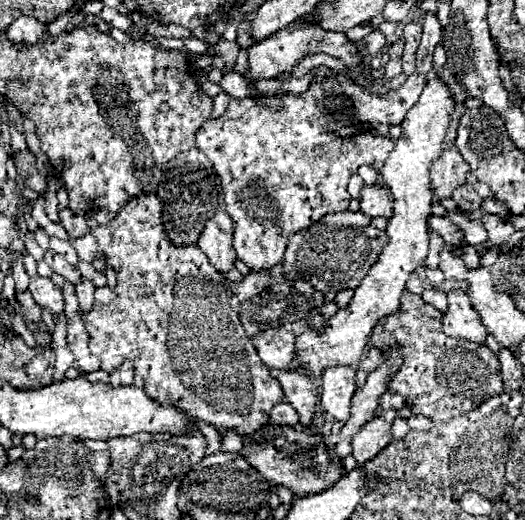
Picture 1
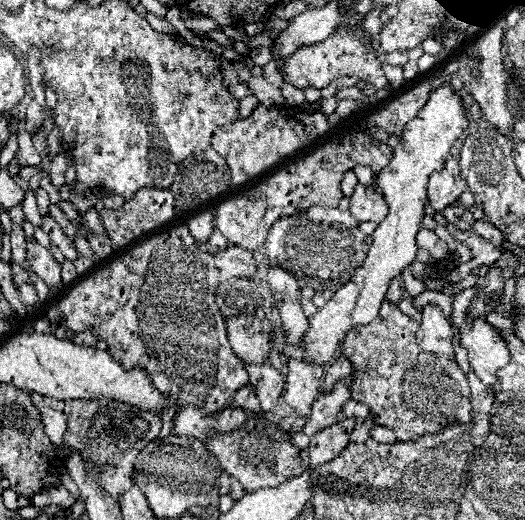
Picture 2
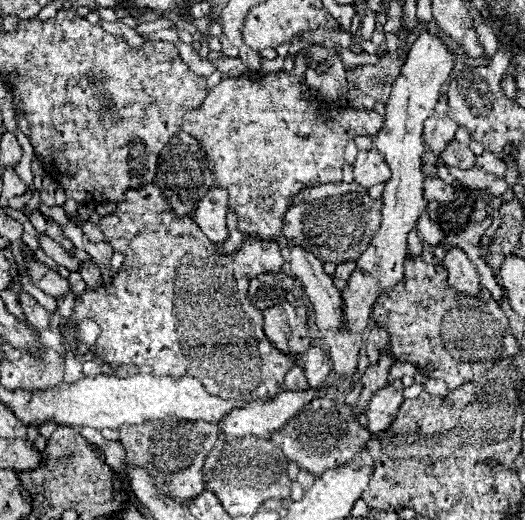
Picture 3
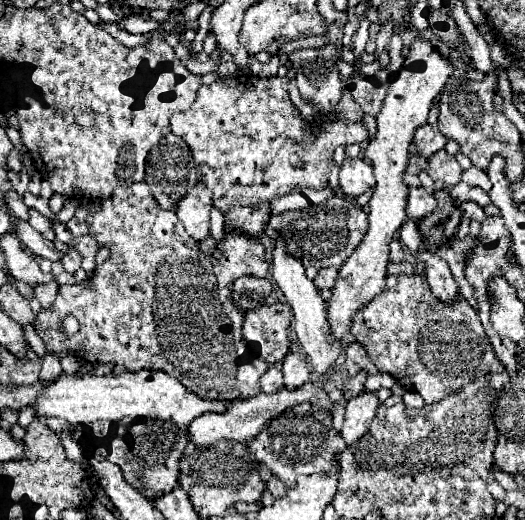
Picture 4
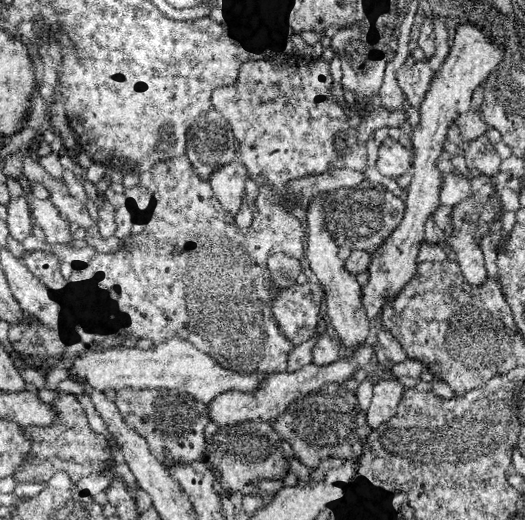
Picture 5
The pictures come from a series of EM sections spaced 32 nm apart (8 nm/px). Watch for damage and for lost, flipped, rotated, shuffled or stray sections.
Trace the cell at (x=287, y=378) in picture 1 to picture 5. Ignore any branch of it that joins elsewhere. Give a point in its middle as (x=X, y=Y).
(x=326, y=351)

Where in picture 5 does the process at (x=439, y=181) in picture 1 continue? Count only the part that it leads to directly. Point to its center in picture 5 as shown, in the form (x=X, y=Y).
(x=470, y=125)

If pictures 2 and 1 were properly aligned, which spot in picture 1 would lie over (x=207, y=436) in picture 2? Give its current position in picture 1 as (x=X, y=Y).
(x=250, y=452)

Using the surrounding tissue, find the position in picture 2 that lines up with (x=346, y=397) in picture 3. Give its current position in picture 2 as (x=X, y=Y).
(x=293, y=423)

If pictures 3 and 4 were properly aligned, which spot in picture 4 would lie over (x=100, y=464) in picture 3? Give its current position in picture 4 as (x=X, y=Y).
(x=72, y=459)

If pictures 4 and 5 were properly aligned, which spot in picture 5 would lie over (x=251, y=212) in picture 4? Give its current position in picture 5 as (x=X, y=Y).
(x=288, y=191)

